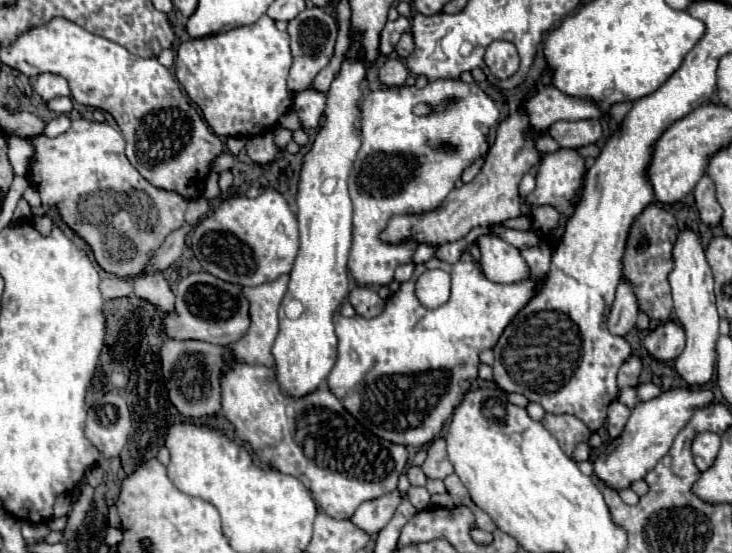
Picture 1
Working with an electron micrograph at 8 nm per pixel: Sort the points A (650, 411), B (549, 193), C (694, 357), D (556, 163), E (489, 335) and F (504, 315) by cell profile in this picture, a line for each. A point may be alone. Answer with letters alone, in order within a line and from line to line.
A
B D
C
E F

